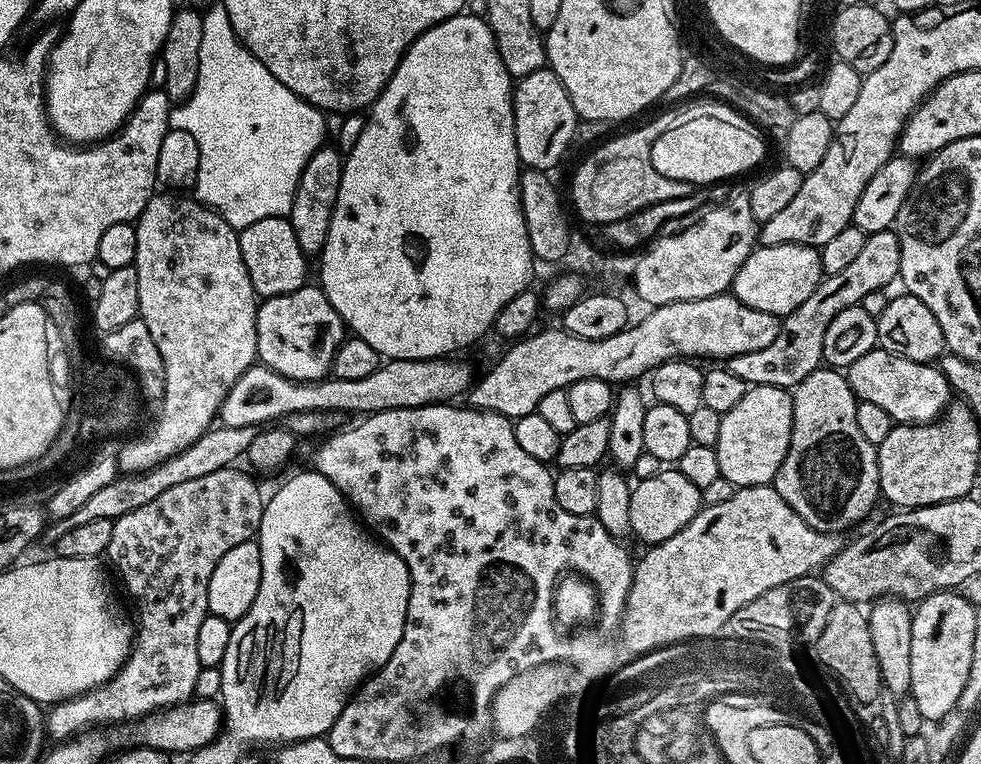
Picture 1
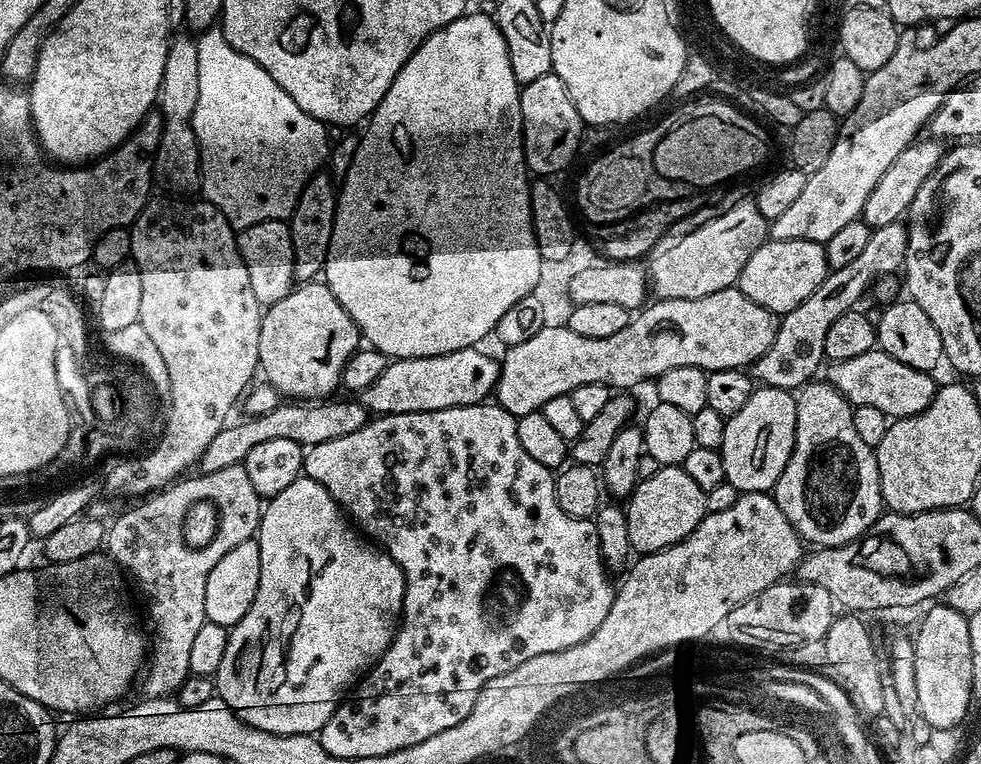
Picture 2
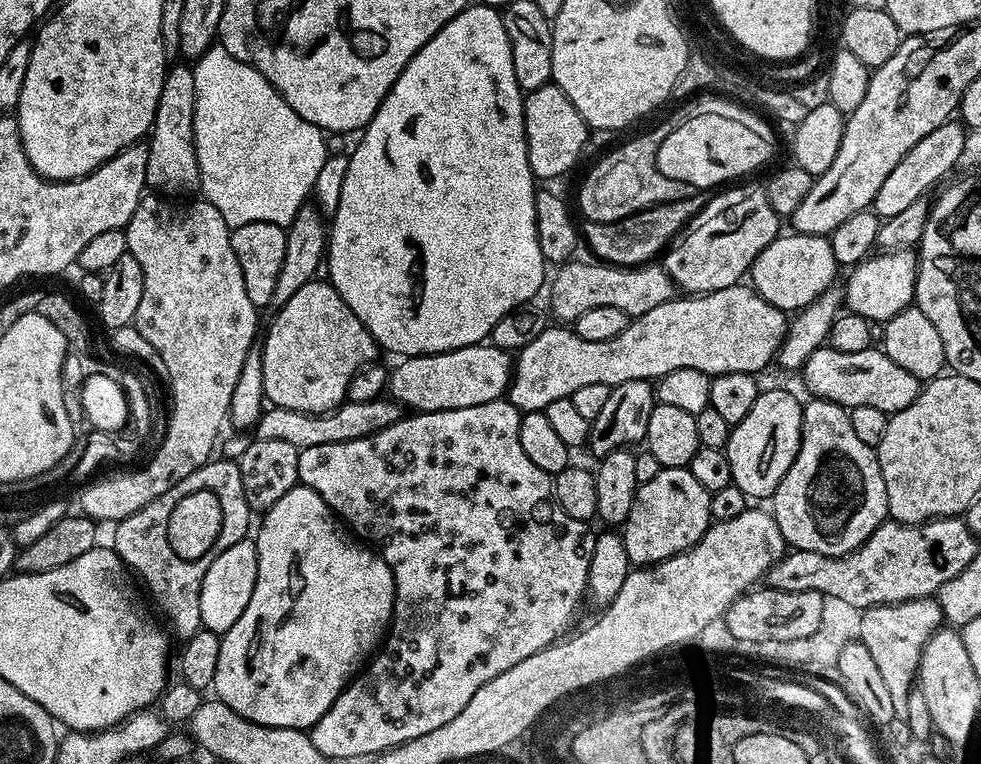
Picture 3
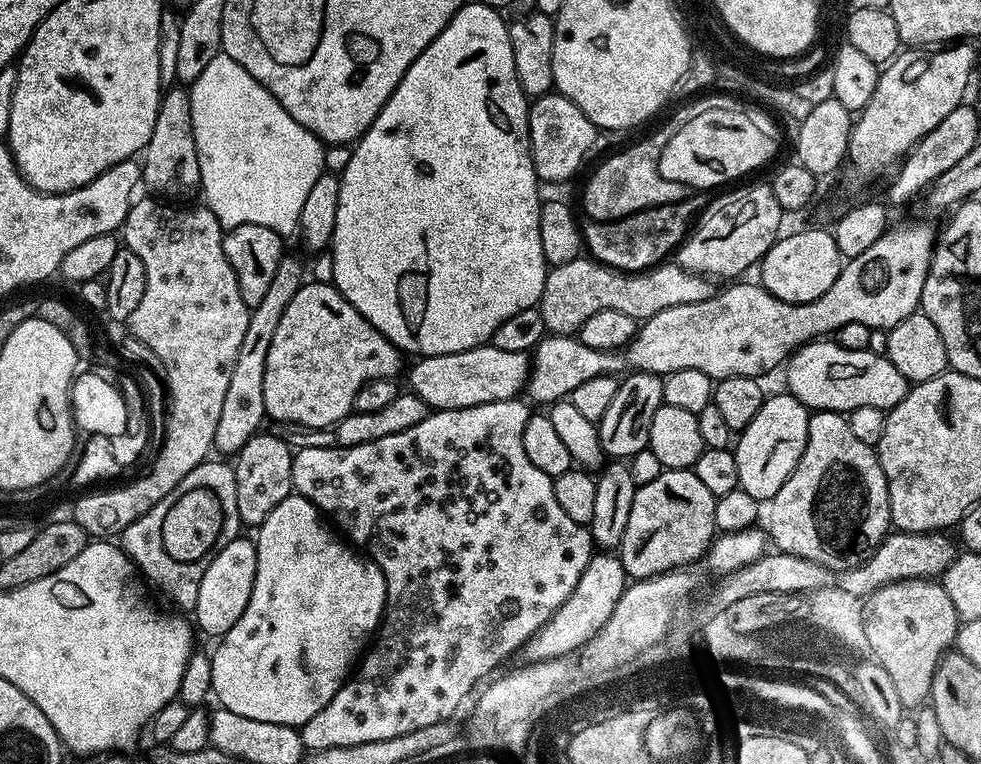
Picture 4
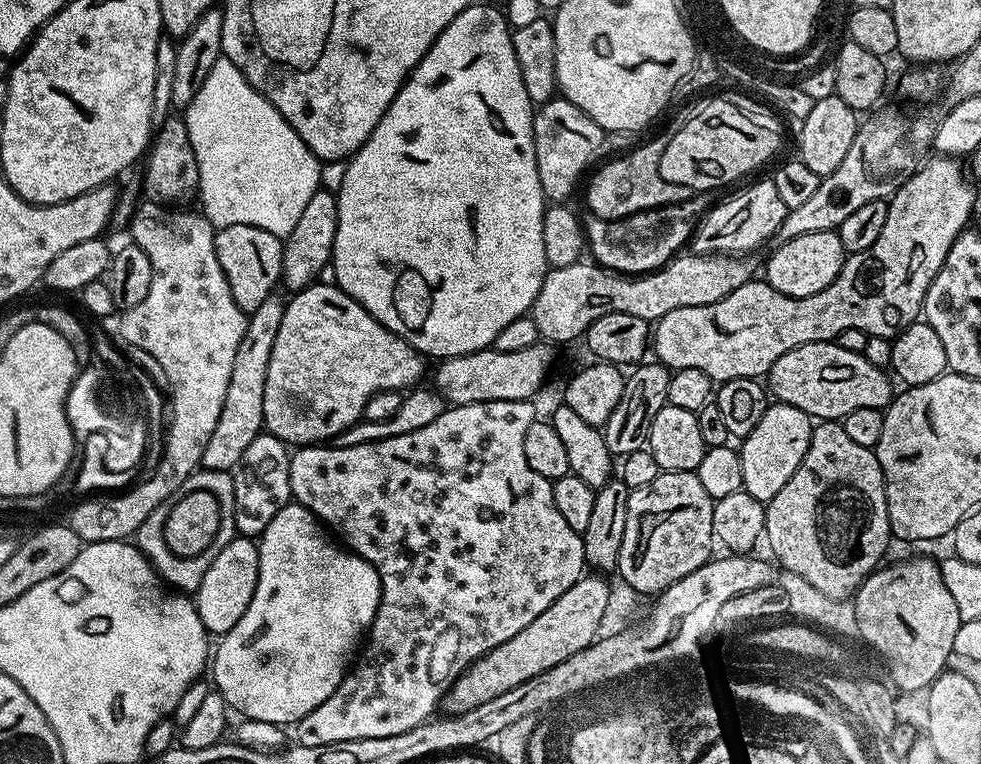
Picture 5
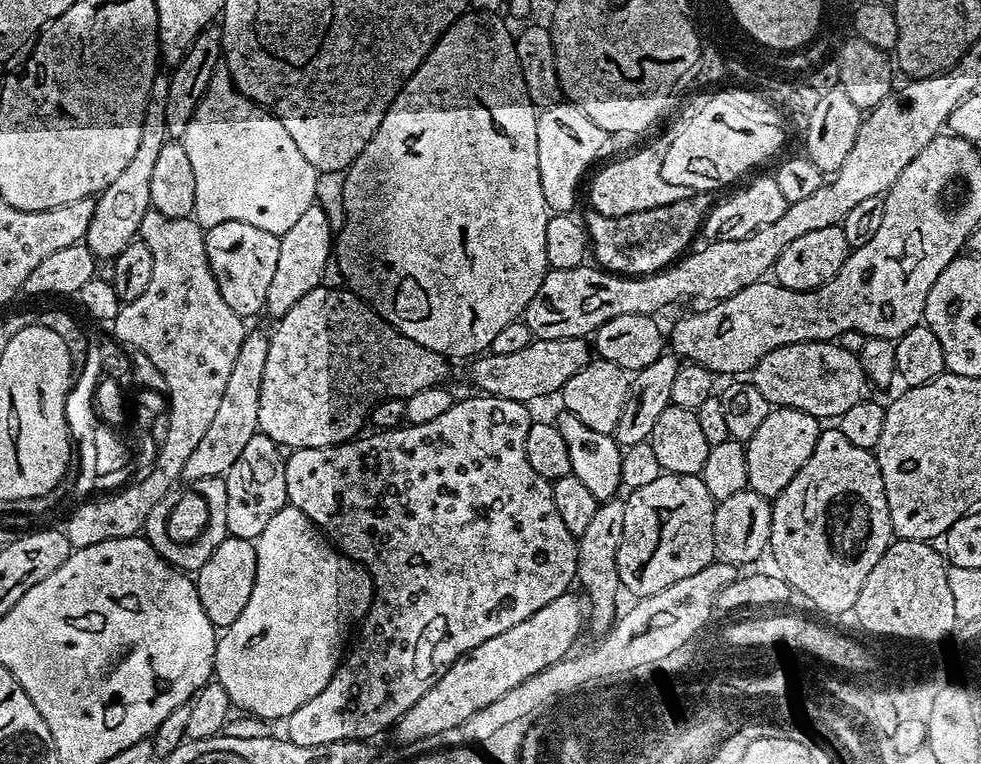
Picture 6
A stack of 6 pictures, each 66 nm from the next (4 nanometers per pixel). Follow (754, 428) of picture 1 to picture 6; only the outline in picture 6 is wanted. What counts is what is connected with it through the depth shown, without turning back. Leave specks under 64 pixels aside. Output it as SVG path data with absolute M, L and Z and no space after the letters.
M773 407L772 413L762 422L754 438L746 442L748 449L748 488L758 494L775 498L810 458L820 438L822 424L819 419L793 408Z

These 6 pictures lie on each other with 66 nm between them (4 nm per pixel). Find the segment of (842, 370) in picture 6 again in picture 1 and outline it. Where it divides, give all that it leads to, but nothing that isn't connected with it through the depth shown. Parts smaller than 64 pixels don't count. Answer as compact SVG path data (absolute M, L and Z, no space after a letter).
M879 346L862 354L862 358L858 358L858 362L854 362L846 369L846 375L848 385L852 387L852 393L856 396L857 401L865 400L882 406L882 410L886 410L886 414L890 414L893 421L902 424L931 424L950 403L948 383L935 363L910 362L910 358L895 356Z

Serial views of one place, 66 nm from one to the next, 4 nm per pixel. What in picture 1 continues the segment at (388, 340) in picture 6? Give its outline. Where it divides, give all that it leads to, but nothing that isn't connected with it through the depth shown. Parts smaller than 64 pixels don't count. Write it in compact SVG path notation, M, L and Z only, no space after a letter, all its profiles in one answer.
M305 286L290 294L269 296L259 301L256 309L256 354L259 363L291 380L323 380L332 371L332 359L346 339L344 320L330 306L324 289Z

